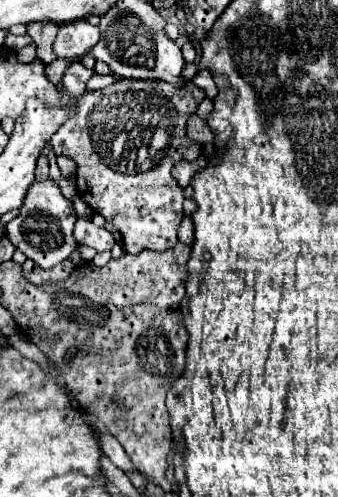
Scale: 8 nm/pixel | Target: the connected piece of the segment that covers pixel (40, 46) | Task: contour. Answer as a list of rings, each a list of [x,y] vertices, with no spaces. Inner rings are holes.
[[[30,22],[26,24],[26,34],[34,40],[36,44],[36,56],[44,62],[44,64],[50,64],[56,54],[52,52],[52,42],[56,38],[56,32],[58,32],[60,26],[56,22]]]

